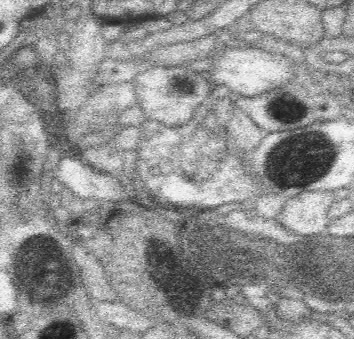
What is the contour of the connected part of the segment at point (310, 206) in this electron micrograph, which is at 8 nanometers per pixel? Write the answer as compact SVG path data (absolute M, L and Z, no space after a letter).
M302 191L290 205L284 205L280 223L298 235L318 235L328 225L326 215L332 201L332 191Z

